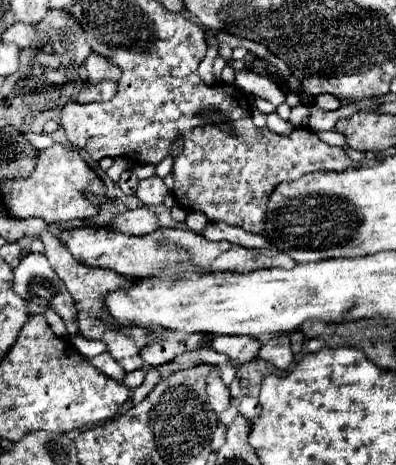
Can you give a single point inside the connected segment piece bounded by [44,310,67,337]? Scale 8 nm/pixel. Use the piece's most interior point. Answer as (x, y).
(57, 325)

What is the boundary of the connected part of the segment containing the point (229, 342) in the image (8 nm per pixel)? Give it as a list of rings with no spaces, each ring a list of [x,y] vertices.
[[[215,335],[212,339],[212,348],[230,356],[232,360],[244,364],[244,362],[250,362],[254,356],[258,356],[260,344],[258,344],[258,340],[254,340],[250,336],[230,338],[230,336]]]

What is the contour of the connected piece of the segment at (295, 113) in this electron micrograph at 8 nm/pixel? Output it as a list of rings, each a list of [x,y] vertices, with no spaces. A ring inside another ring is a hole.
[[[298,104],[296,108],[292,108],[292,114],[290,114],[290,124],[294,128],[300,128],[300,126],[308,126],[308,116],[310,116],[310,110],[302,104]]]

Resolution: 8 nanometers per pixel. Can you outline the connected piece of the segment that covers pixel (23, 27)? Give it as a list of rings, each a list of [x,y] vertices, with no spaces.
[[[16,22],[16,24],[12,24],[12,26],[2,34],[2,38],[4,38],[6,42],[18,44],[20,48],[26,48],[26,46],[30,46],[32,40],[36,38],[36,26]]]

